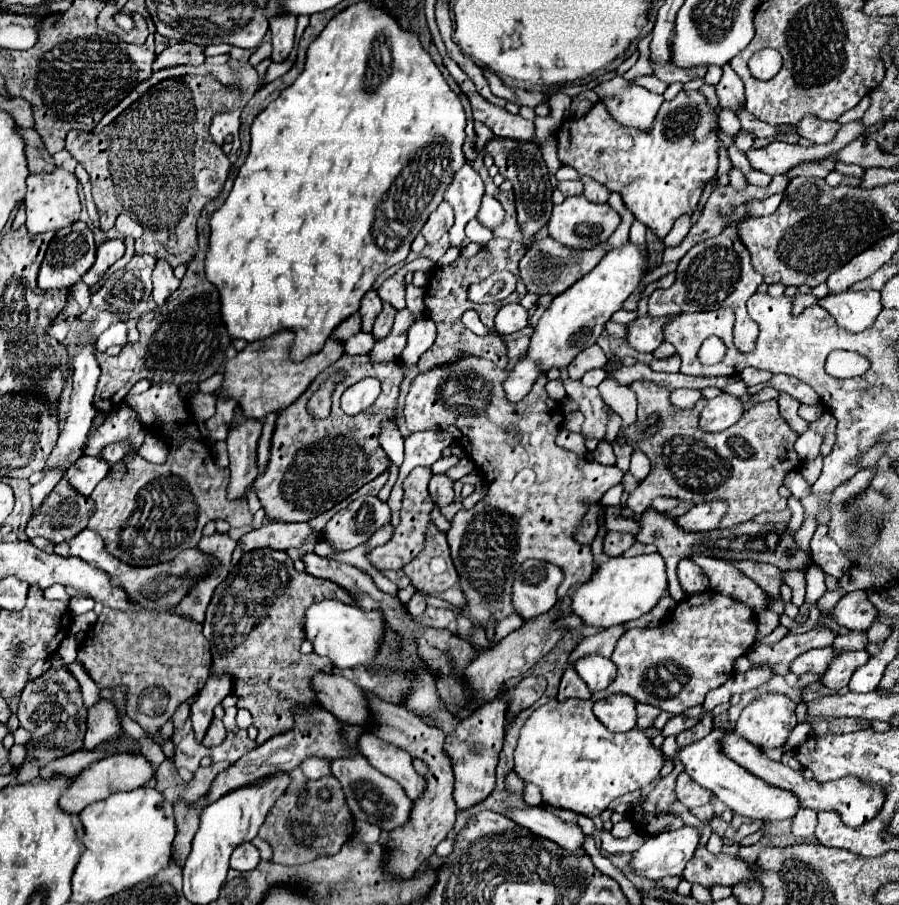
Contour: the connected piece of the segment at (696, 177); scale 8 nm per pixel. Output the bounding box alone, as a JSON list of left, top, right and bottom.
[557,90,721,238]

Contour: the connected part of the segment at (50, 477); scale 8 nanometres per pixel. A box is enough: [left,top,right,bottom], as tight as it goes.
[31,472,65,512]

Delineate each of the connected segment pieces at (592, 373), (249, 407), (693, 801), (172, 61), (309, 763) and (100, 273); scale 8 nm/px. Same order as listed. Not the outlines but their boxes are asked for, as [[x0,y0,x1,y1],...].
[[581,368,607,386],[217,330,345,420],[675,772,711,808],[153,42,205,70],[301,756,333,780],[83,240,125,286]]

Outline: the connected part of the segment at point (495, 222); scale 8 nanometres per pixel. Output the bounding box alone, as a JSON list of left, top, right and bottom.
[477,196,505,230]

